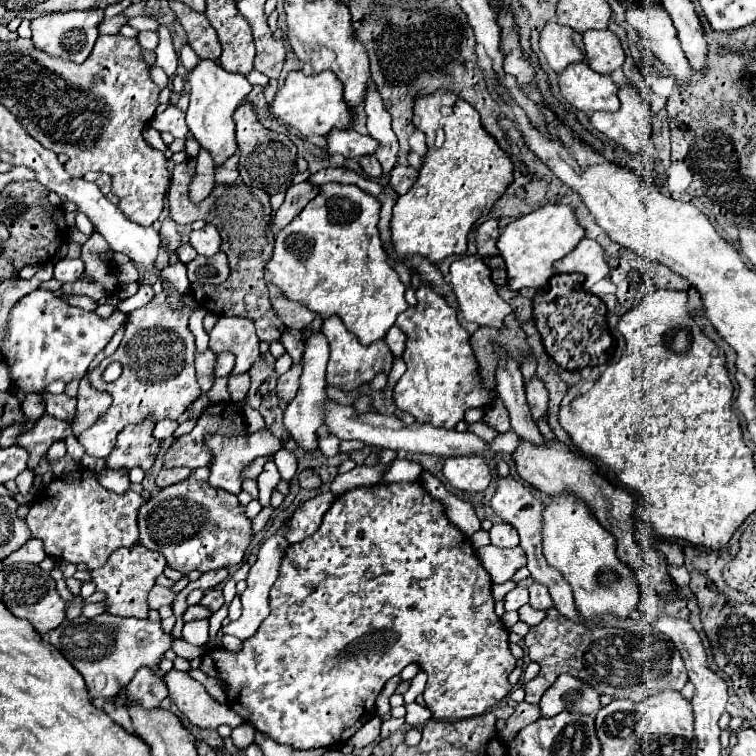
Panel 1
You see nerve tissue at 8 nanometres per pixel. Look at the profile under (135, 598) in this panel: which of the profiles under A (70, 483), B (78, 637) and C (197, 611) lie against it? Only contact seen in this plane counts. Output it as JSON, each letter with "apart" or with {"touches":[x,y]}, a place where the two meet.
{"A":{"touches":[111,553]},"B":{"touches":[126,616]},"C":"apart"}

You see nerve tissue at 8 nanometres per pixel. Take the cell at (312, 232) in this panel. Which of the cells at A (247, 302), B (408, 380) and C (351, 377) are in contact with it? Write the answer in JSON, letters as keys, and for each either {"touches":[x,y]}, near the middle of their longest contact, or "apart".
{"A":{"touches":[269,259]},"B":{"touches":[399,313]},"C":{"touches":[350,331]}}

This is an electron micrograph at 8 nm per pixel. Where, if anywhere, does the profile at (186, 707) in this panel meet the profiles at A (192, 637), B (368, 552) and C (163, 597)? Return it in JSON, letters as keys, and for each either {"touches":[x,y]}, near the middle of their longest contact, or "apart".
{"A":"apart","B":{"touches":[235,711]},"C":"apart"}

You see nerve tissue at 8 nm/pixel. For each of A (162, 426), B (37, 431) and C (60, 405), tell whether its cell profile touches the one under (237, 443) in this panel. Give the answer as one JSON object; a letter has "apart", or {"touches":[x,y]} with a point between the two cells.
{"A":"apart","B":"apart","C":"apart"}

